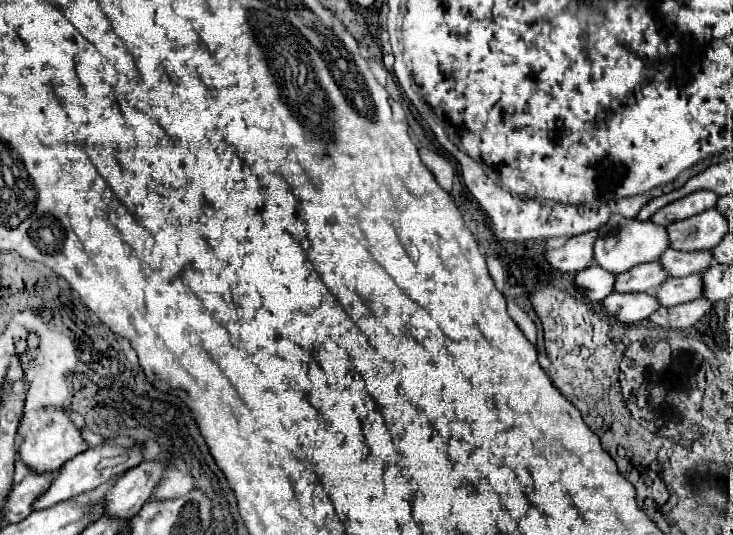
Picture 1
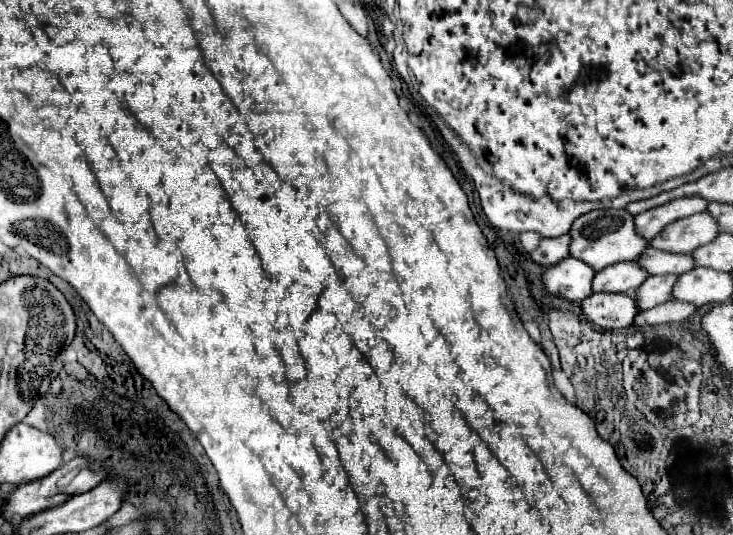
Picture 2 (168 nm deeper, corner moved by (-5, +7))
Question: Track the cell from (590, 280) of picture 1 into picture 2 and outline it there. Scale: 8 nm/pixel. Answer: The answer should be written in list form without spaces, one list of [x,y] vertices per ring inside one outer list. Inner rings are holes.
[[[569,256],[561,264],[547,268],[543,274],[543,282],[547,292],[573,302],[581,302],[593,294],[591,284],[595,274],[597,272],[589,264]]]

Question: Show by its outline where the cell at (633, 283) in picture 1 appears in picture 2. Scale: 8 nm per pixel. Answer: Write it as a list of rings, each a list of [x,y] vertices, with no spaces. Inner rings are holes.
[[[621,262],[597,272],[593,280],[593,290],[629,294],[631,290],[637,290],[639,284],[643,284],[647,278],[649,272],[645,272],[639,262]]]

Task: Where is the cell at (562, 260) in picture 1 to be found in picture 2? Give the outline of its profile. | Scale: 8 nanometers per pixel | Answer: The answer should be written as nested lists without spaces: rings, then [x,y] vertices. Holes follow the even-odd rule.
[[[563,234],[563,236],[557,236],[557,238],[543,238],[539,248],[531,252],[531,258],[549,268],[553,264],[559,264],[561,260],[565,260],[569,256],[569,246],[571,246],[571,236],[569,234]]]

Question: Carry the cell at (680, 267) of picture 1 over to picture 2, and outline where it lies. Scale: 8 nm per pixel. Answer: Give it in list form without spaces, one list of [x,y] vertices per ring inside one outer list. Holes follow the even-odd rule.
[[[647,248],[639,260],[639,264],[649,274],[685,274],[695,268],[695,260],[691,254],[673,254],[661,252],[657,248]]]

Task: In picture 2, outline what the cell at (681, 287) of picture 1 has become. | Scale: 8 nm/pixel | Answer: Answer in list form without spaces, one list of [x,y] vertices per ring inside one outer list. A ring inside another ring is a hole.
[[[665,274],[665,276],[649,276],[641,288],[637,290],[639,310],[647,310],[653,306],[659,306],[671,298],[673,284],[677,282],[677,274]]]

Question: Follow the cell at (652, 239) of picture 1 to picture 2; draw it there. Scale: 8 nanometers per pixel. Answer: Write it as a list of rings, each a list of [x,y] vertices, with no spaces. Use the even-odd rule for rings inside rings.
[[[607,208],[607,210],[587,212],[587,214],[579,216],[579,220],[575,220],[569,234],[573,236],[571,256],[577,258],[577,260],[583,260],[589,266],[593,266],[593,270],[597,270],[597,272],[611,266],[611,264],[617,264],[617,262],[639,260],[643,250],[649,248],[649,240],[645,240],[635,230],[633,216],[629,212],[625,212],[623,208],[621,210]]]

